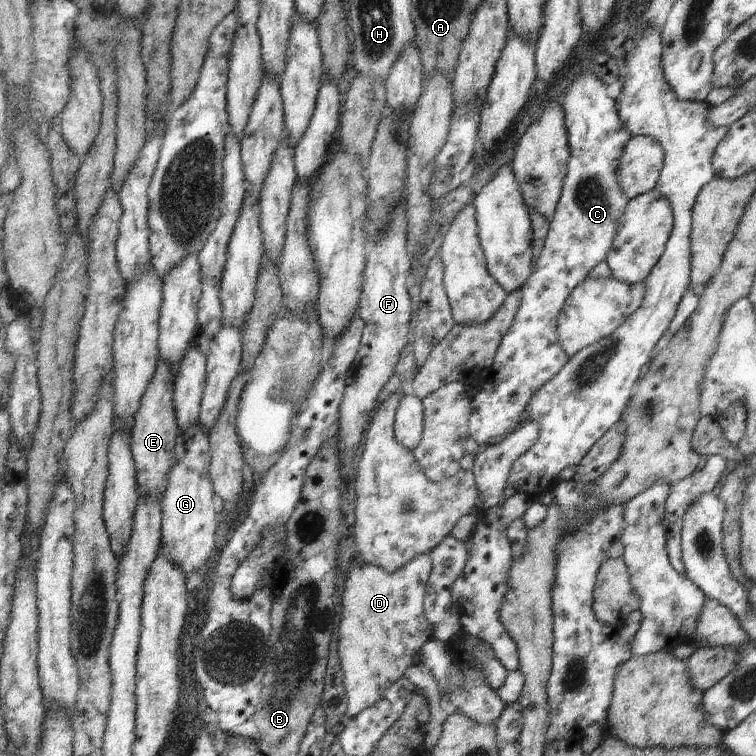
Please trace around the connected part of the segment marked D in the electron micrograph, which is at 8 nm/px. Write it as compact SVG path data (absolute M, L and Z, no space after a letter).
M430 554L418 556L393 574L377 565L365 563L359 558L349 567L342 601L338 644L338 656L341 656L343 664L349 704L346 712L347 720L357 718L360 712L383 700L387 691L405 676L413 664L413 657L419 654L427 641L434 638L434 624L426 617L424 607L426 590L433 570L434 564Z

